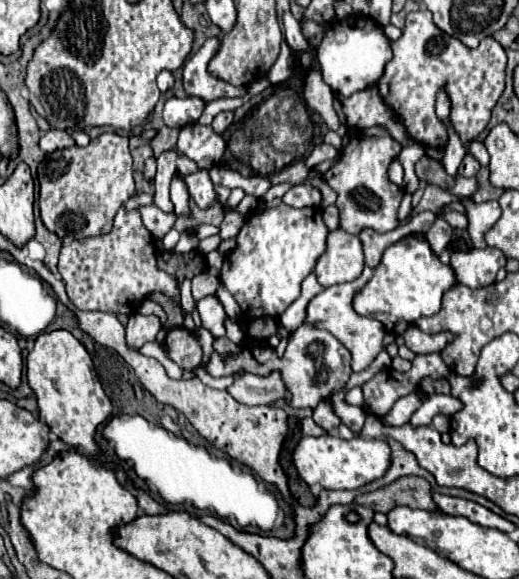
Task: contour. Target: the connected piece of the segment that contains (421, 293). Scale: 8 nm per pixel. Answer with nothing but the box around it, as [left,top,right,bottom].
[353,235,455,335]

